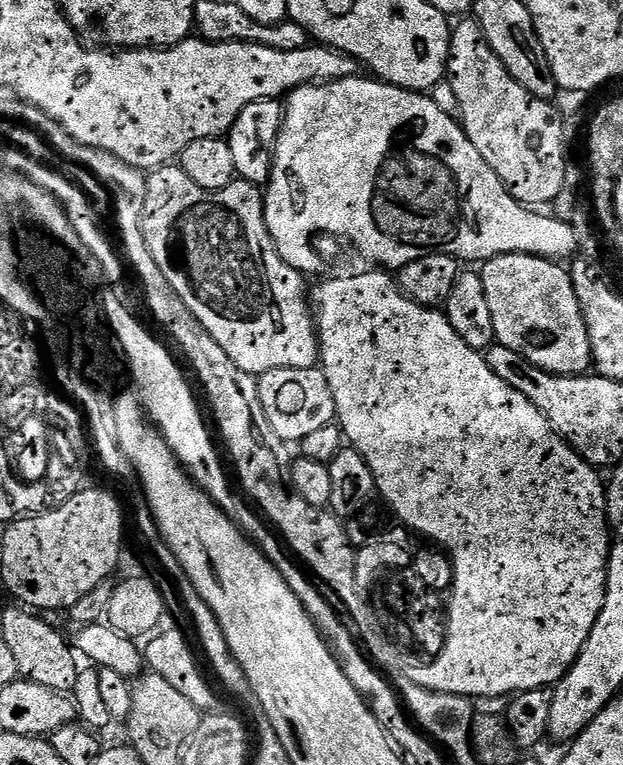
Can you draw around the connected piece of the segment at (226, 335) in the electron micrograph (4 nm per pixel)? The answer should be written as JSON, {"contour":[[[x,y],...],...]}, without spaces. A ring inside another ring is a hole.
{"contour":[[[165,166],[157,168],[147,177],[148,193],[144,199],[144,237],[150,246],[150,254],[154,254],[154,262],[166,274],[170,286],[186,302],[186,306],[194,314],[194,318],[199,324],[206,329],[234,358],[234,362],[242,370],[246,370],[251,376],[259,378],[263,372],[269,372],[275,368],[315,368],[320,363],[320,337],[316,330],[316,321],[314,319],[314,308],[310,303],[309,289],[304,289],[305,277],[298,270],[294,270],[278,254],[278,250],[272,241],[272,235],[266,224],[264,217],[264,192],[257,185],[252,184],[249,180],[235,179],[230,186],[222,190],[202,190],[202,186],[197,186],[179,166]]]}

